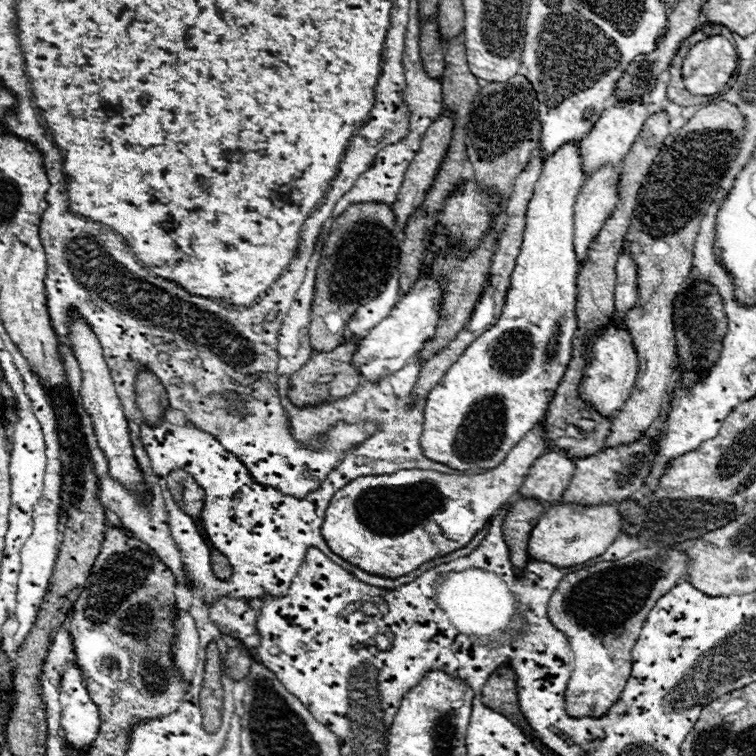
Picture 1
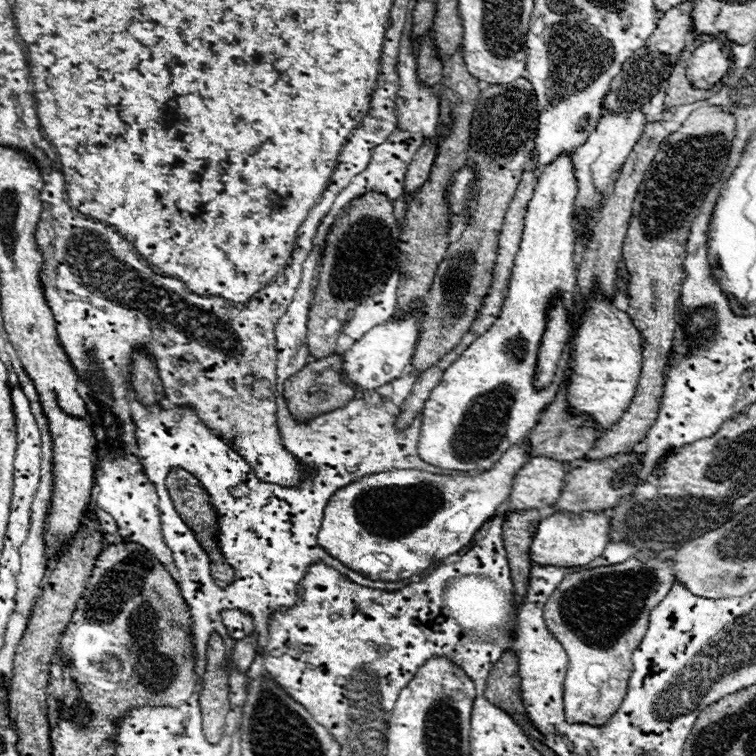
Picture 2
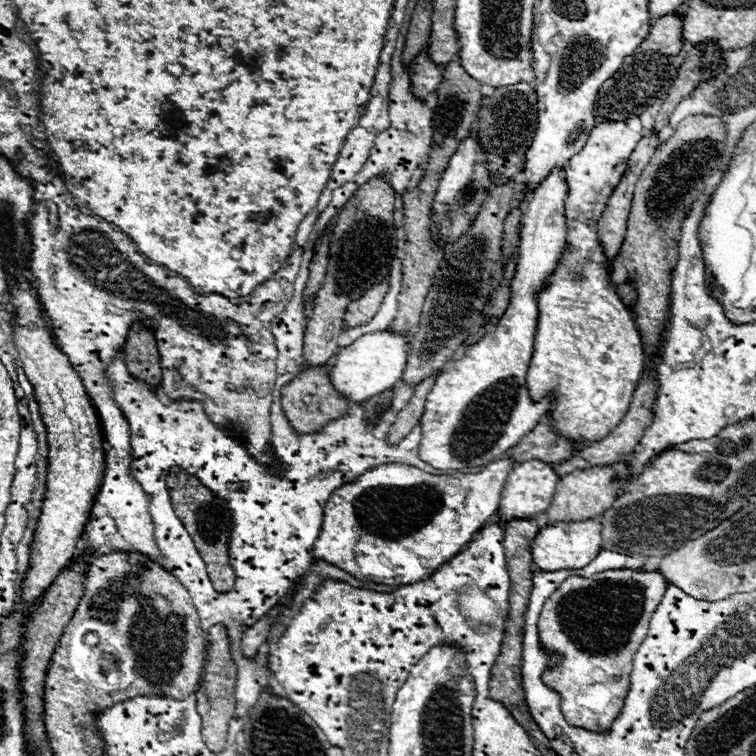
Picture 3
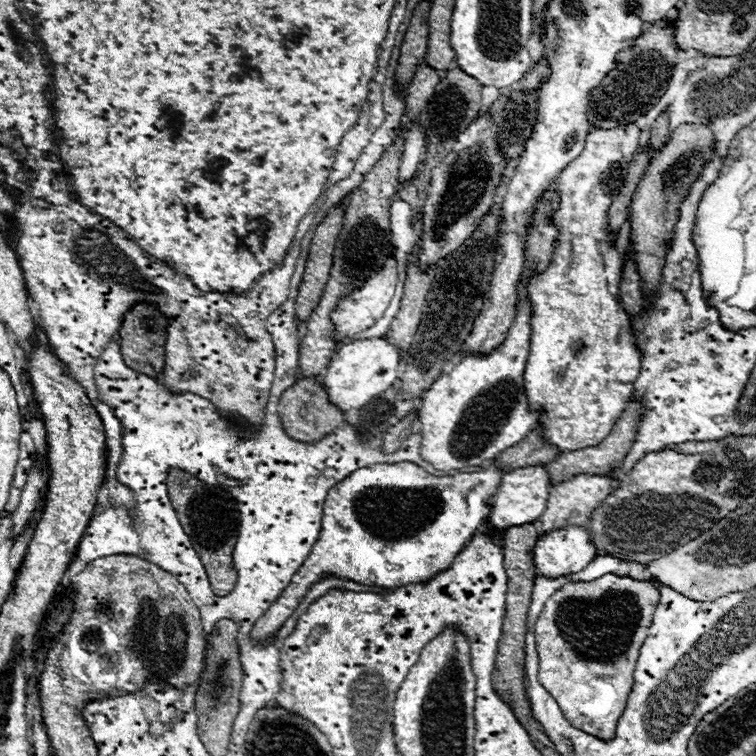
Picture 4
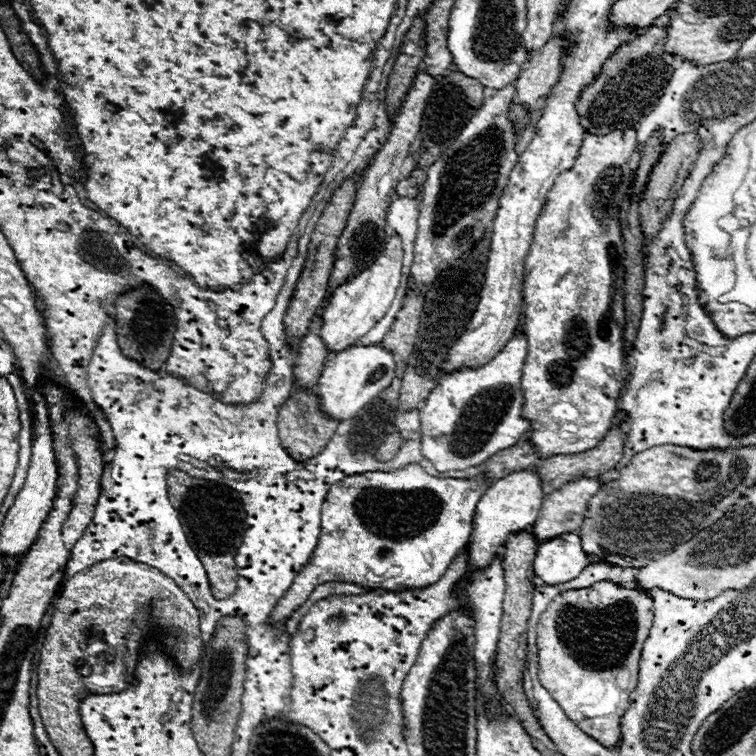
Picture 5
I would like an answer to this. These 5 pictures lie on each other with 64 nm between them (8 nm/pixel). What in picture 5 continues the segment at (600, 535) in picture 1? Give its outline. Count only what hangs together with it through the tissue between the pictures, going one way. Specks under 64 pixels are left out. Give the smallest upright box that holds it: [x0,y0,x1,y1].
[534,532,590,586]

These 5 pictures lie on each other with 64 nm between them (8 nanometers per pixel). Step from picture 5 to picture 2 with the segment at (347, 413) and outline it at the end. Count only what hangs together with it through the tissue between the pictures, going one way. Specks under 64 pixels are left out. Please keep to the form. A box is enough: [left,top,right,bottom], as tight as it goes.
[342,318,418,392]

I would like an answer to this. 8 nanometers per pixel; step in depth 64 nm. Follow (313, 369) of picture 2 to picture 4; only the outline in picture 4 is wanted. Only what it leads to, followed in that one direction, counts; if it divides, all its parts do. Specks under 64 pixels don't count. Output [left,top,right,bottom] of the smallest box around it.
[278,380,344,444]

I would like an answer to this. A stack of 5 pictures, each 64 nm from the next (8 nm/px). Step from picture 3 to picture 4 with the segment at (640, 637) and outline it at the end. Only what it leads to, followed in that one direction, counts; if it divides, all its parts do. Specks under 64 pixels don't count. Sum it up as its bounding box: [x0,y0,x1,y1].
[536,574,658,740]

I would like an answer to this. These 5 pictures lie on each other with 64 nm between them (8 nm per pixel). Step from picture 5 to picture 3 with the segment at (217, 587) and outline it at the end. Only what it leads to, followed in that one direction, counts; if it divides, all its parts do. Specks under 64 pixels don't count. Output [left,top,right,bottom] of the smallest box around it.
[168,468,236,592]

